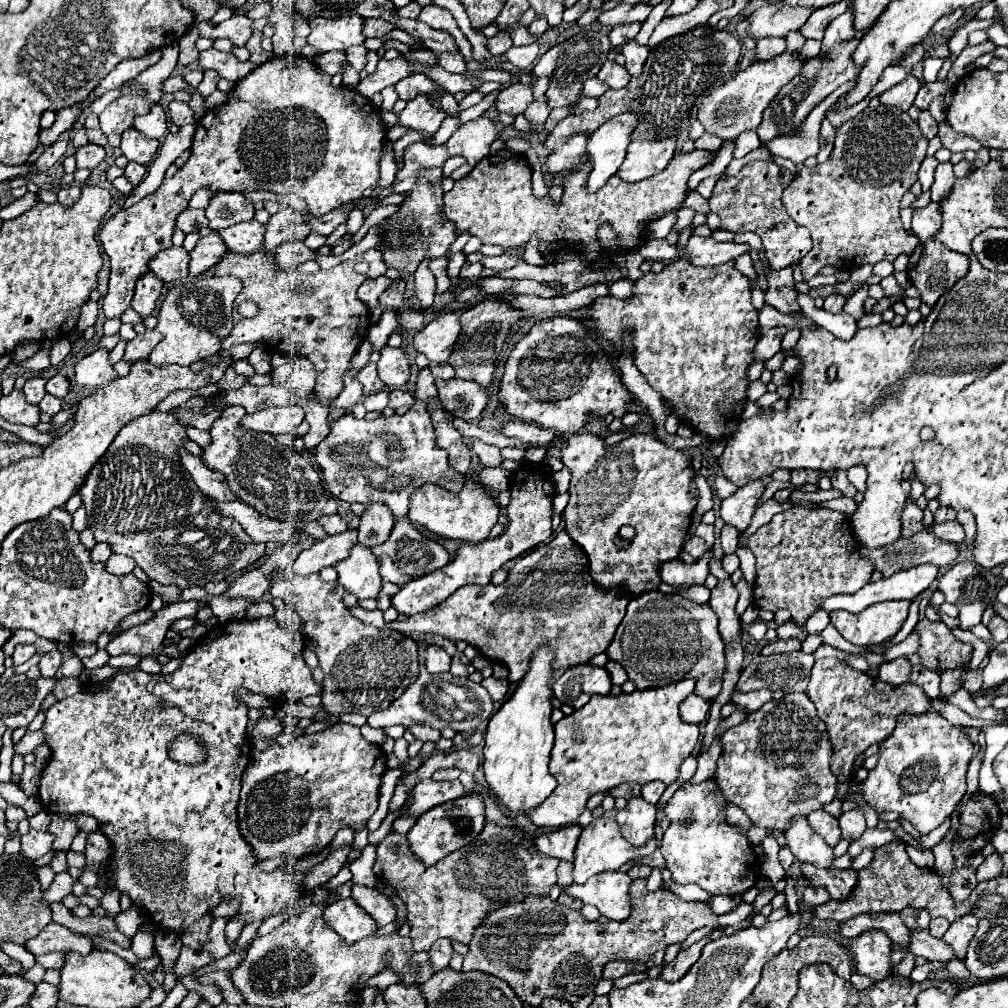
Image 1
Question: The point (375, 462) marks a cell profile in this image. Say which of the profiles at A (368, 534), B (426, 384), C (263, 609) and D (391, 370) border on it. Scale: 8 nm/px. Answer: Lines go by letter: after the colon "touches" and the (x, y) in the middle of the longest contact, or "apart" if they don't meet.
A: touches (385, 505)
B: touches (422, 401)
C: apart
D: apart

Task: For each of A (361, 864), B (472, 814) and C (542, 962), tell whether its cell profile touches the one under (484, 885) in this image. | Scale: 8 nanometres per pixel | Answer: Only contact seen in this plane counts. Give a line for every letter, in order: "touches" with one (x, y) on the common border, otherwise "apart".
A: touches (374, 863)
B: touches (446, 855)
C: touches (500, 906)

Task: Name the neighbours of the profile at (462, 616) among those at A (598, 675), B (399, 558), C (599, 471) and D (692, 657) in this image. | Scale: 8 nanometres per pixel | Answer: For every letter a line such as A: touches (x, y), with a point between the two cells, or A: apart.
A: touches (577, 664)
B: apart
C: touches (589, 570)
D: touches (619, 624)

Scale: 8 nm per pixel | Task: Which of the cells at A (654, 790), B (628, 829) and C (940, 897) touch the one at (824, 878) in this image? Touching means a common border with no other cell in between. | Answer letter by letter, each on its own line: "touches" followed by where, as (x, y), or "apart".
A: apart
B: apart
C: touches (852, 891)

